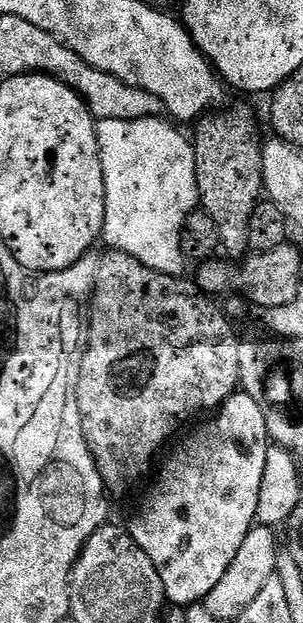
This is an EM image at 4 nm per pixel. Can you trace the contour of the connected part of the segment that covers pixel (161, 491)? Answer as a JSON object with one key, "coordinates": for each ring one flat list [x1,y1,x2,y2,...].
{"coordinates":[[239,390,229,396,222,407,213,413,210,419,214,420,200,425,191,436,183,435,165,453,166,461,164,456,153,477,155,480,150,488,150,497,128,523,130,537,136,546,140,546,140,550,144,550,144,554,148,554,148,558,152,558,158,567,160,582,171,605,201,605,216,582,224,578,224,570,232,566,236,550,240,550,244,538,248,538,258,519,260,482,264,482,264,462,272,441,266,425,268,413,245,391]]}

